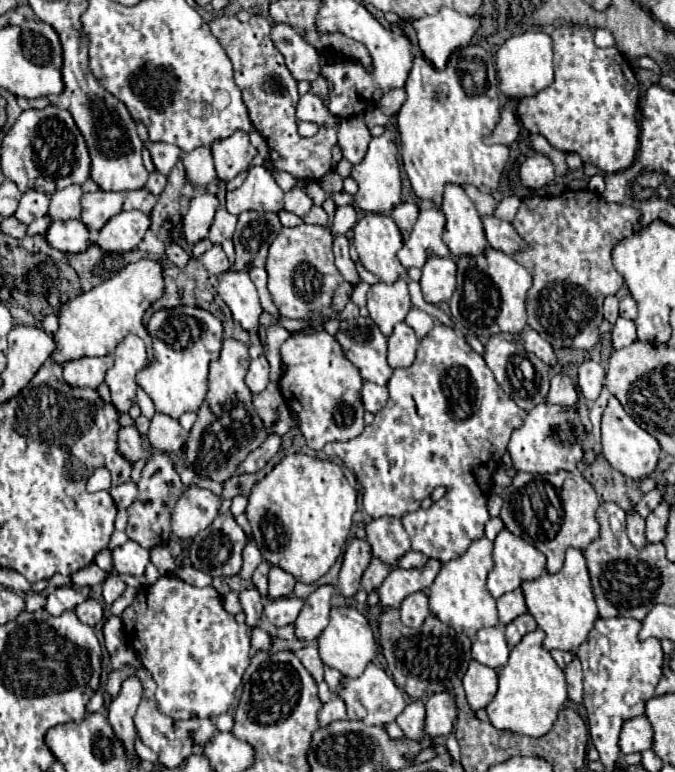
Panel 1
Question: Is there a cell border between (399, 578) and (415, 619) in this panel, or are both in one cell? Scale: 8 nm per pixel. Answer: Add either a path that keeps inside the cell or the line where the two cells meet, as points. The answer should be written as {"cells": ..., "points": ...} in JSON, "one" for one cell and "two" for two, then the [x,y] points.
{"cells":"two","points":[[399,610],[402,606],[402,601],[404,601],[404,599],[406,599],[408,595],[412,595],[412,593],[422,592]]}

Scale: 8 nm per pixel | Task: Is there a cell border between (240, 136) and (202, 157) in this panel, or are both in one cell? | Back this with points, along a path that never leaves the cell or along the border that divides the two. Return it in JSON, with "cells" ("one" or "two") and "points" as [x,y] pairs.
{"cells":"two","points":[[212,146],[214,165],[217,173],[217,181]]}

